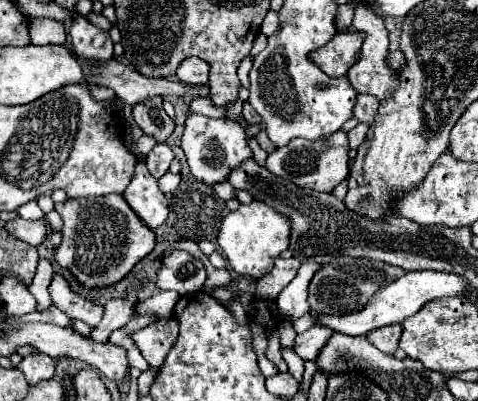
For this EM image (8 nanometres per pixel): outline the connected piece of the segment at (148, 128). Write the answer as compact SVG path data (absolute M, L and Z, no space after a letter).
M152 97L148 101L136 103L132 113L134 113L134 121L144 131L144 135L152 135L160 143L164 143L168 135L174 131L172 119L166 115L162 107L162 97Z

